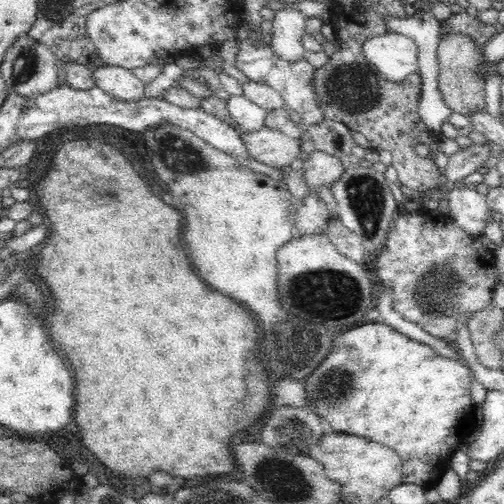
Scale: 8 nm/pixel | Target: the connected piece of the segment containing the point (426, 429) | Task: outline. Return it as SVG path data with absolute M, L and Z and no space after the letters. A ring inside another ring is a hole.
M380 319L362 322L335 337L328 358L306 380L308 406L318 417L325 418L334 434L361 436L395 450L403 464L401 483L428 489L449 469L449 461L458 447L479 427L477 407L470 396L470 371L464 362L439 355Z

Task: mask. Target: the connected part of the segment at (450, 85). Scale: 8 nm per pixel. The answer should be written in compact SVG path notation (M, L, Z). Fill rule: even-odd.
M464 33L442 35L436 52L439 64L437 81L445 103L452 110L465 116L478 109L487 111L484 100L485 78L480 71L482 60L485 60L485 57L480 47L474 43L474 39L470 35L464 35Z

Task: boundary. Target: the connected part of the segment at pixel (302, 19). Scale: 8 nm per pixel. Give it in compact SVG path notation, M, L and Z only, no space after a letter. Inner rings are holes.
M294 8L277 10L273 19L272 49L284 61L295 61L306 54L302 37L306 30L307 17Z

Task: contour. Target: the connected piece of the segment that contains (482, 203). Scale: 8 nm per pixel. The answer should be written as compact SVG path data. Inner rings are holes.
M457 185L448 197L448 217L464 232L477 236L493 218L486 197L470 186Z

